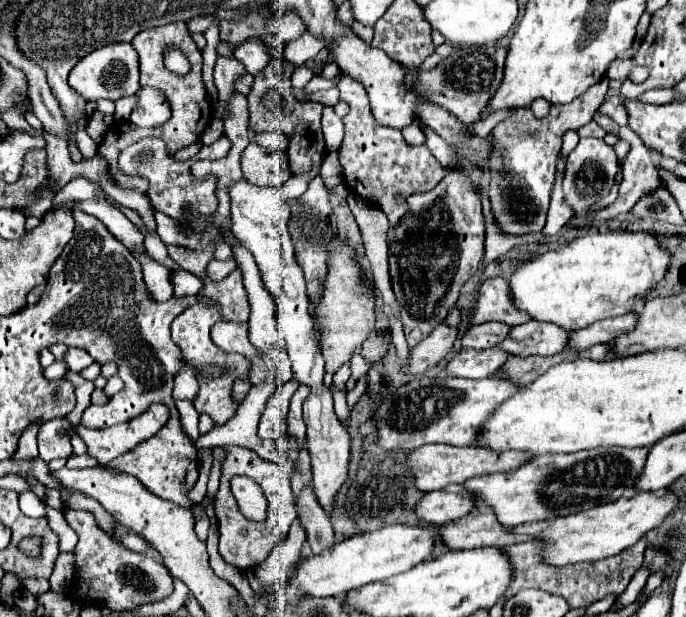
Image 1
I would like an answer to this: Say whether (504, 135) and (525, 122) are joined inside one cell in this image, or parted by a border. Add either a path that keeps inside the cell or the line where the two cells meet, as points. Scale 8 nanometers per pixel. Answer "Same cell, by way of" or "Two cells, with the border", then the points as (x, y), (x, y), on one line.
Same cell, by way of (509, 140)

